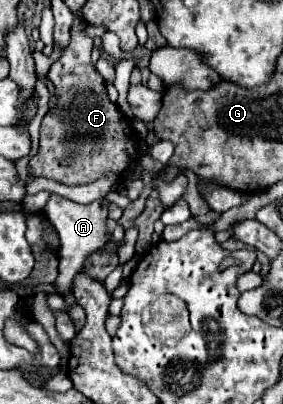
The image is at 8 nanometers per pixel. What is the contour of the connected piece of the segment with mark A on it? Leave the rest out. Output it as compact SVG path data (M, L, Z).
M51 195L49 203L45 205L45 217L55 225L57 233L59 233L59 277L55 281L55 285L61 289L61 295L67 295L73 283L73 277L79 273L85 255L89 255L91 251L99 251L103 245L107 245L111 241L109 237L109 229L107 229L107 211L103 211L103 201L93 201L89 205L79 205L73 203L65 197L59 195Z

